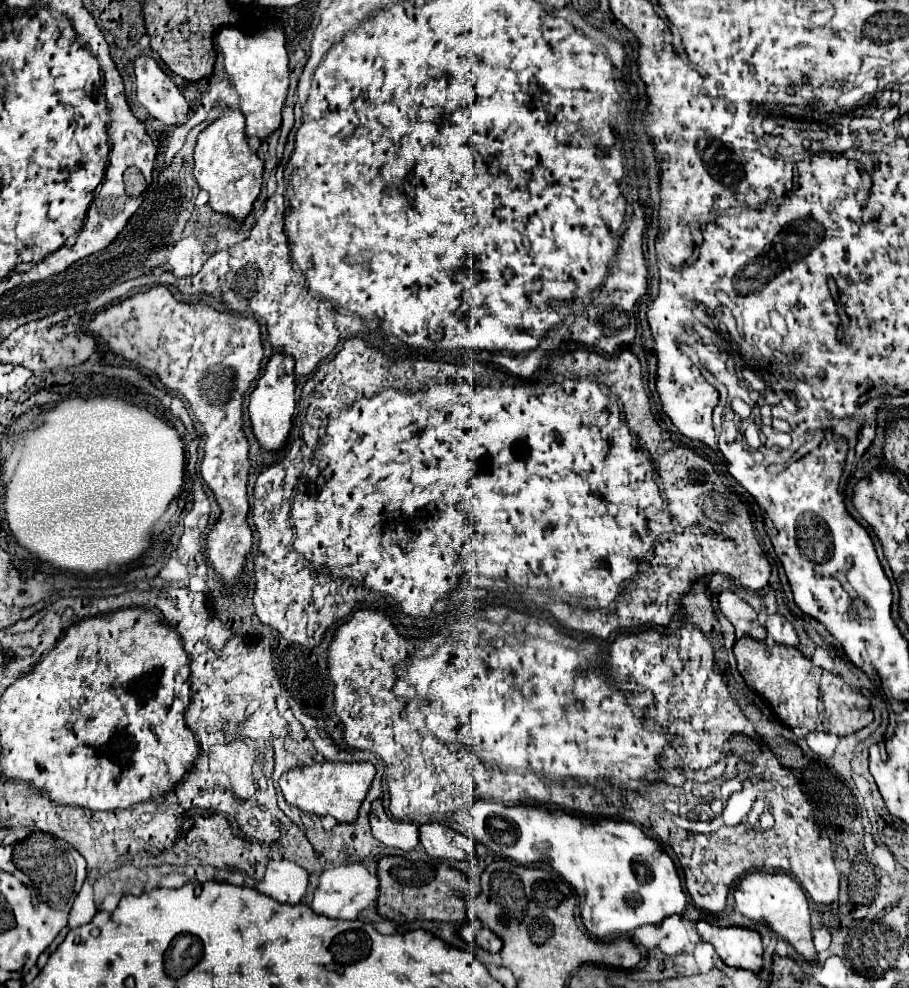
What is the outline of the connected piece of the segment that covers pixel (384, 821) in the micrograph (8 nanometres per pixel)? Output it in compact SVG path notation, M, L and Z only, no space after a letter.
M374 800L370 810L370 826L372 834L378 842L386 846L394 846L400 850L414 850L418 840L418 826L412 822L396 822L390 820L382 808L382 800Z

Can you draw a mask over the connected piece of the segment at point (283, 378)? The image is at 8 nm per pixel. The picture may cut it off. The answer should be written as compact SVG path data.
M272 354L262 378L258 380L256 388L250 394L250 404L248 404L248 416L250 416L252 434L256 436L258 444L264 450L280 452L286 446L288 432L292 428L292 414L294 414L294 406L296 406L294 388L296 388L296 384L294 384L292 358L282 356L282 354Z

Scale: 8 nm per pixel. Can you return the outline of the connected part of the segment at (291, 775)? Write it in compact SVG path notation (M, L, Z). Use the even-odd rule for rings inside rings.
M316 762L312 766L298 766L284 772L280 778L280 788L290 806L316 816L330 814L340 824L346 824L358 816L358 808L370 790L374 774L376 768L370 762Z

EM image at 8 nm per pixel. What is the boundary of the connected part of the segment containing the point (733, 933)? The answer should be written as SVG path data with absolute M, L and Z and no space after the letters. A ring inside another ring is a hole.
M698 922L696 930L702 940L710 942L724 964L752 972L762 970L762 940L760 934L748 928L716 928Z

